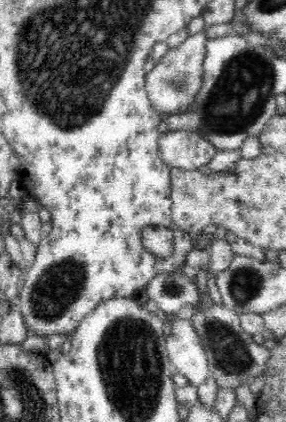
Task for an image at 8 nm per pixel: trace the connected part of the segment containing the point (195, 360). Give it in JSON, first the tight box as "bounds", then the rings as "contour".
{"bounds":[165,318,209,388],"contour":[[[176,318],[172,322],[165,345],[174,373],[186,376],[196,388],[204,384],[209,377],[207,354],[190,319]]]}

